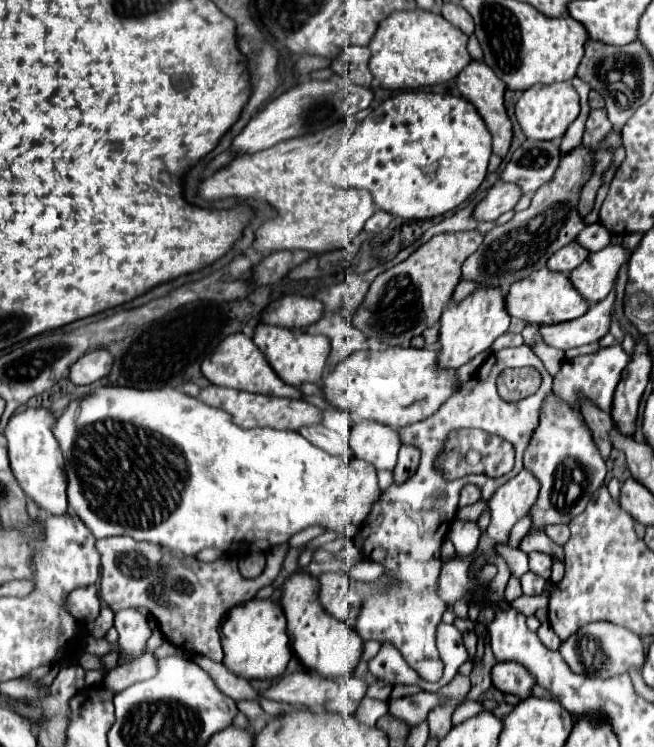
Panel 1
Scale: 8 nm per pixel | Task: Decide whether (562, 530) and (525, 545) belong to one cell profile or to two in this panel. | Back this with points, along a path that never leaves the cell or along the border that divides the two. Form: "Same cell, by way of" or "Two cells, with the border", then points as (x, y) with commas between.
Two cells, with the border (543, 529), (543, 532), (555, 544), (562, 546)

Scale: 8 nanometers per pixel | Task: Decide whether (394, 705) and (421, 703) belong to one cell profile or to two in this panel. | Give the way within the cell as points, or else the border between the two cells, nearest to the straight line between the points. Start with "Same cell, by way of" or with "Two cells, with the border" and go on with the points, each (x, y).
Same cell, by way of (412, 712)

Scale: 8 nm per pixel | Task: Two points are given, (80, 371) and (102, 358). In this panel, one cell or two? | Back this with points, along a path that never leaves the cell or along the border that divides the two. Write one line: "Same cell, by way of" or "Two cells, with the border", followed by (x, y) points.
Same cell, by way of (93, 369)

